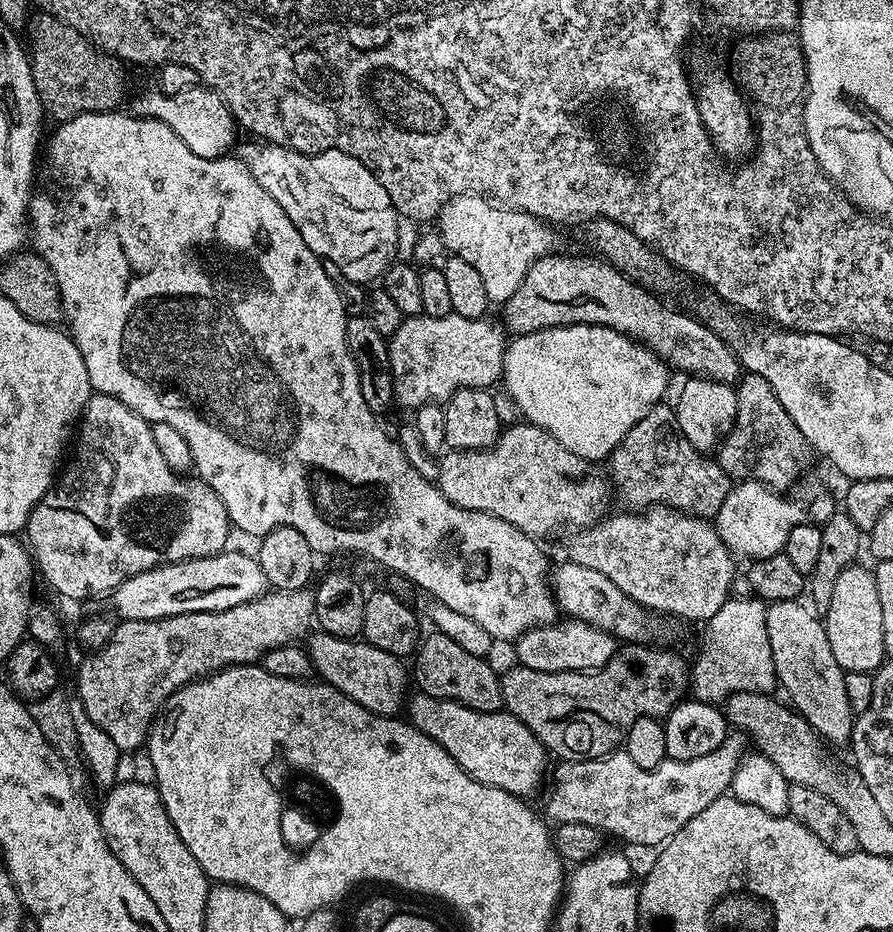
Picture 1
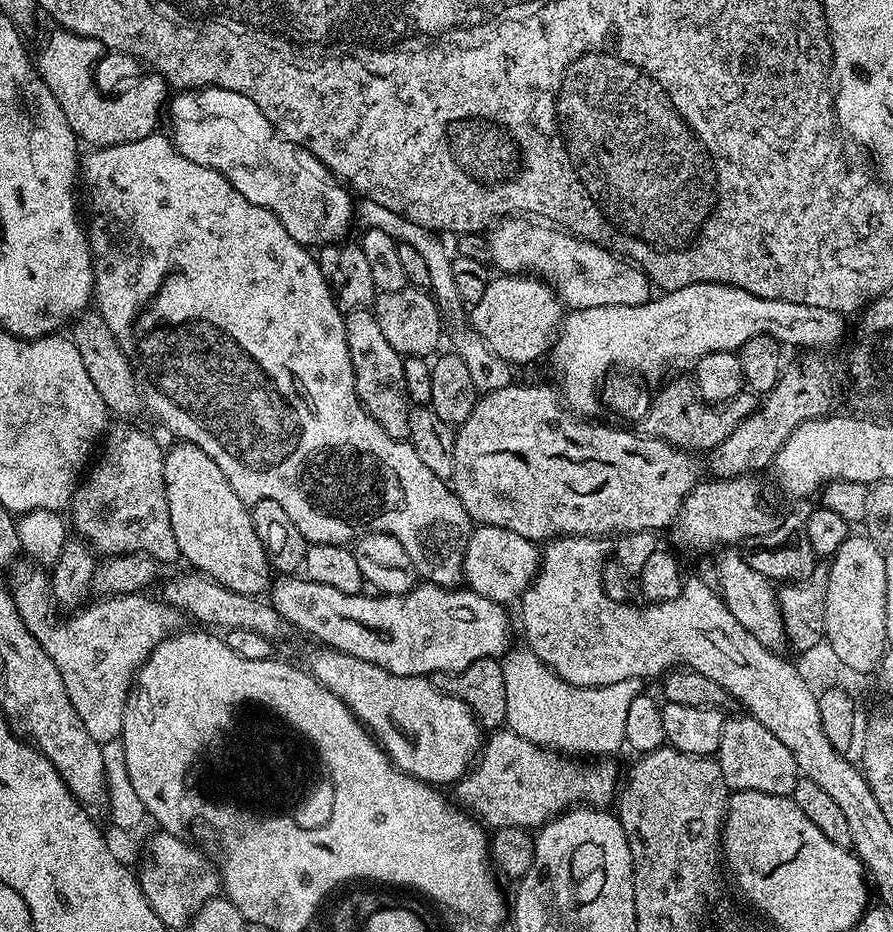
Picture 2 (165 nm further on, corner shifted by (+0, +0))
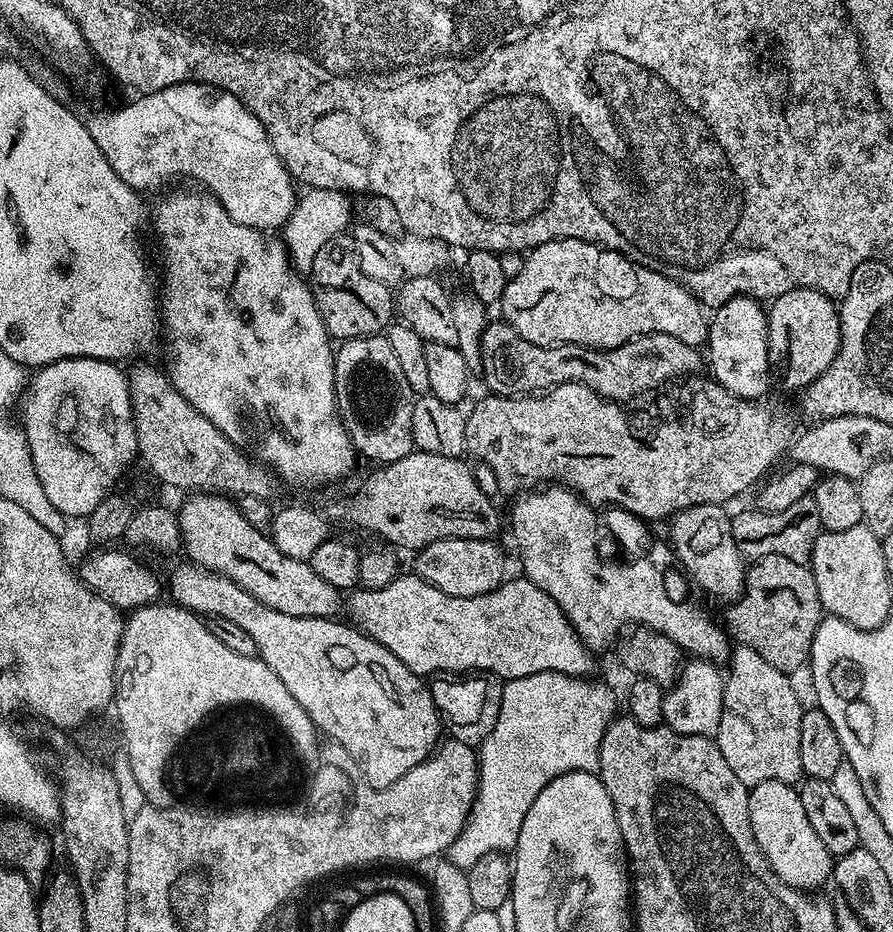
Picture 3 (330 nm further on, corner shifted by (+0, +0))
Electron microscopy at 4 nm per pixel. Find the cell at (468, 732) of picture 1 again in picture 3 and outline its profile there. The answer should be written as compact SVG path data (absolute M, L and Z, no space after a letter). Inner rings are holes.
M191 562L183 563L169 574L168 580L166 576L167 591L168 588L172 591L171 599L181 608L201 617L230 618L230 622L242 626L242 630L254 638L259 659L264 660L266 666L278 674L278 678L282 678L282 686L294 694L298 706L306 710L317 729L323 735L325 732L331 743L340 744L354 758L361 778L370 787L390 786L435 751L442 740L442 717L432 703L431 687L402 661L394 658L386 646L371 640L351 623L339 624L336 618L298 618L290 614L278 614L278 610L270 610L270 606L258 602L254 594L246 594L246 590L230 582L230 578Z

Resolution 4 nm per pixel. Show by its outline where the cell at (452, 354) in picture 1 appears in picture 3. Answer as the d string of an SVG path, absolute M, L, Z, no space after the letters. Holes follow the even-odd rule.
M551 240L531 249L524 256L522 270L509 279L498 302L499 308L504 315L501 316L503 323L509 324L517 334L535 346L576 344L606 349L618 347L636 336L657 332L699 349L708 339L709 317L705 305L688 288L669 276L663 276L655 268L636 264L620 252L605 250L599 244L585 240Z

